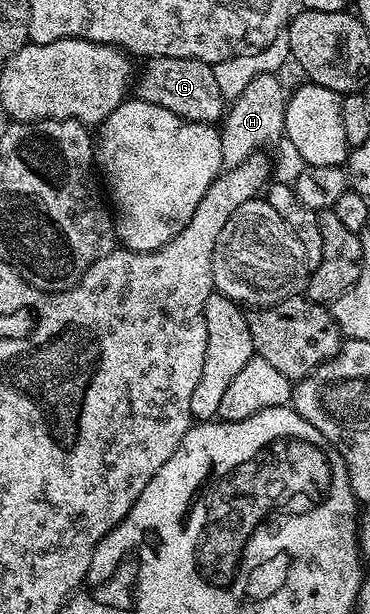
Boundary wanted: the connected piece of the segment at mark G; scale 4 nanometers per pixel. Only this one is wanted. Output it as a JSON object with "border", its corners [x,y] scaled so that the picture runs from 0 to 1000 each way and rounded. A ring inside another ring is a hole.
{"border":[[[414,93],[386,101],[389,114],[376,114],[362,132],[362,151],[395,168],[449,174],[505,197],[568,204],[592,199],[611,182],[611,166],[600,148],[589,148],[589,134],[578,130],[570,106],[535,96],[489,93]]]}

